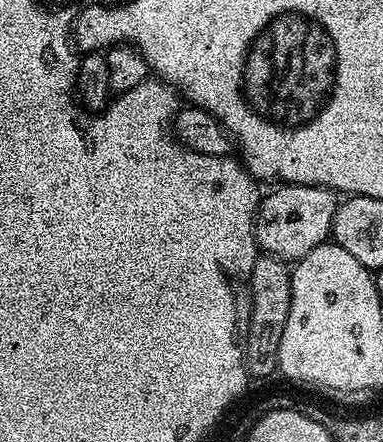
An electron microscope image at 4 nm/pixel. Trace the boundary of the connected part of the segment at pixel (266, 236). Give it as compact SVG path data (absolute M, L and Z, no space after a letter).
M281 184L270 190L273 191L262 197L257 208L255 233L258 247L286 264L295 264L300 258L307 256L311 248L322 246L330 237L339 205L338 195L325 186L303 184Z

